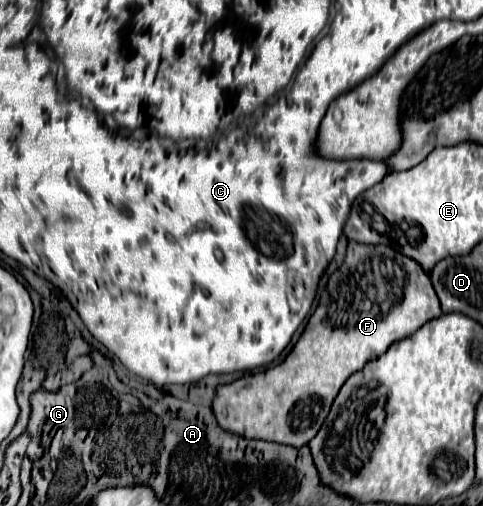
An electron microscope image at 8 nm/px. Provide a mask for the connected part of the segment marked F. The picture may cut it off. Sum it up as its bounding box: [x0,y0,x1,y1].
[213,241,443,447]

